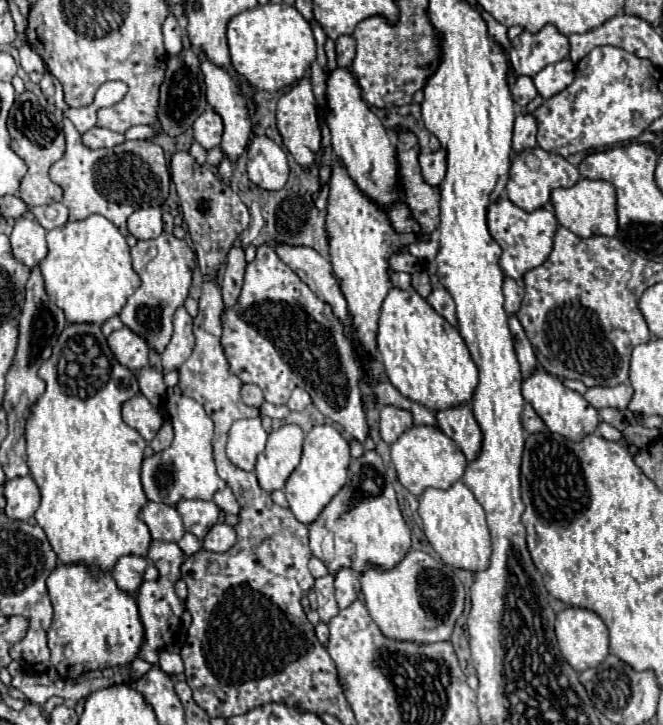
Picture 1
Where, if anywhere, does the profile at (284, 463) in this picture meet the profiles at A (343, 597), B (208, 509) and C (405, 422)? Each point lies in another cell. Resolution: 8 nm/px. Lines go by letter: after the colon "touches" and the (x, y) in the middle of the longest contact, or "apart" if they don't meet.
A: apart
B: apart
C: apart

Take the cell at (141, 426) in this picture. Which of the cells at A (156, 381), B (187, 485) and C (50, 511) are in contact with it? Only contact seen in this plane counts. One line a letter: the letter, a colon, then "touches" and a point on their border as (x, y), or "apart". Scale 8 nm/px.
A: touches (148, 400)
B: touches (163, 412)
C: touches (128, 424)

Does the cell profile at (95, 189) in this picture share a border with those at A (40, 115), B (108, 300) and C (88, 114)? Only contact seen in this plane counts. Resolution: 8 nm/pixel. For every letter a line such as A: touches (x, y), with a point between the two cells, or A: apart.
A: touches (57, 161)
B: touches (104, 217)
C: touches (73, 124)

